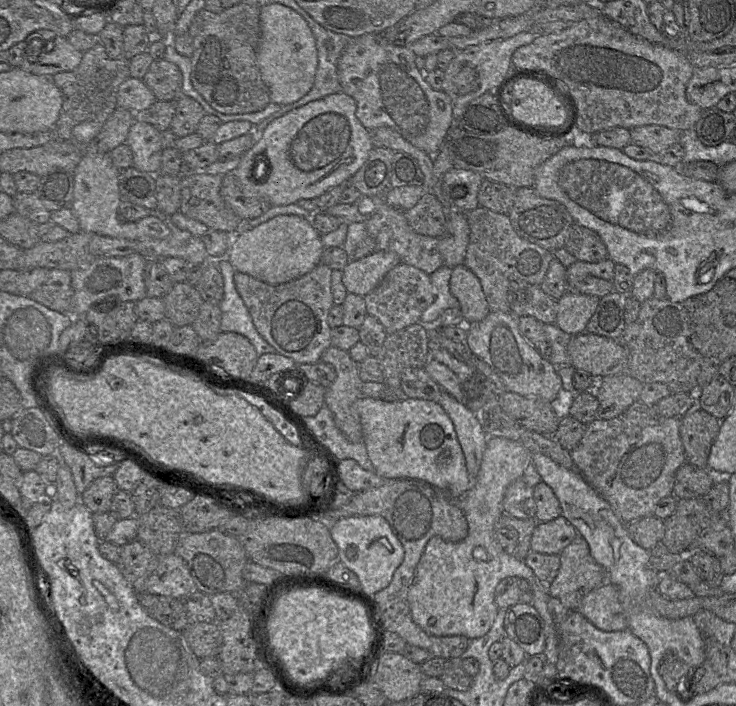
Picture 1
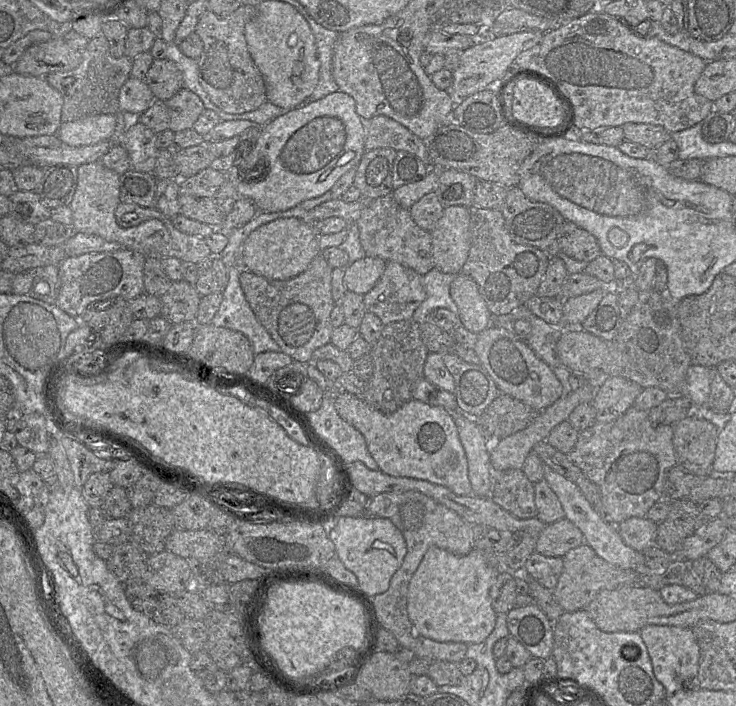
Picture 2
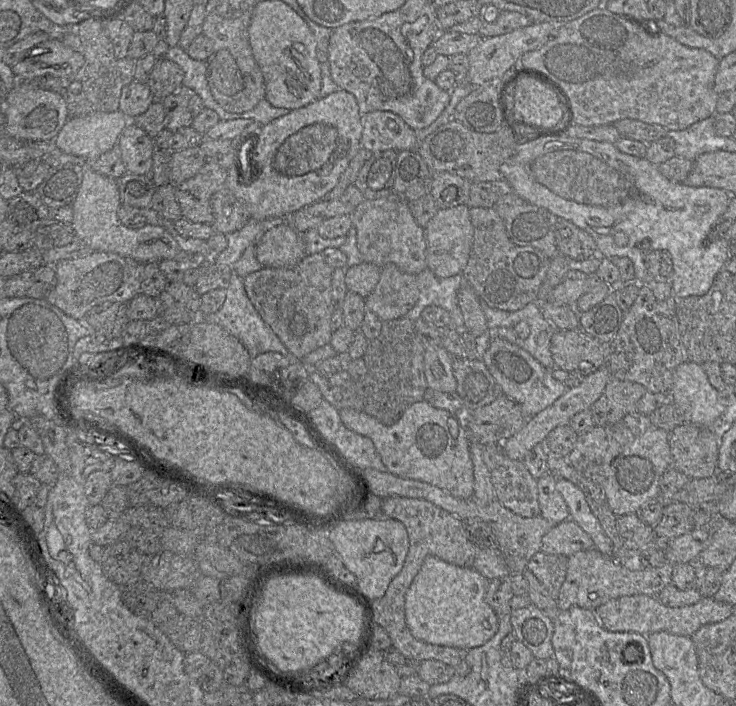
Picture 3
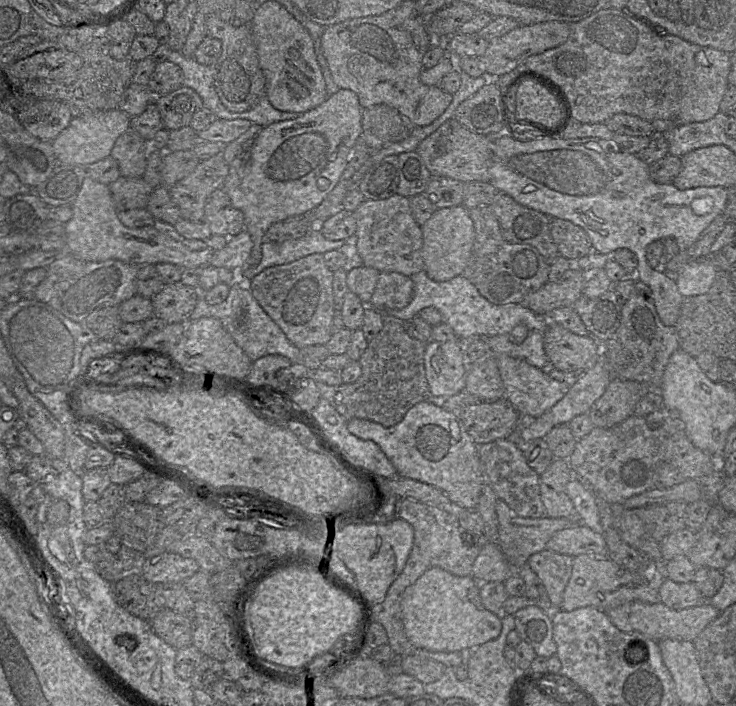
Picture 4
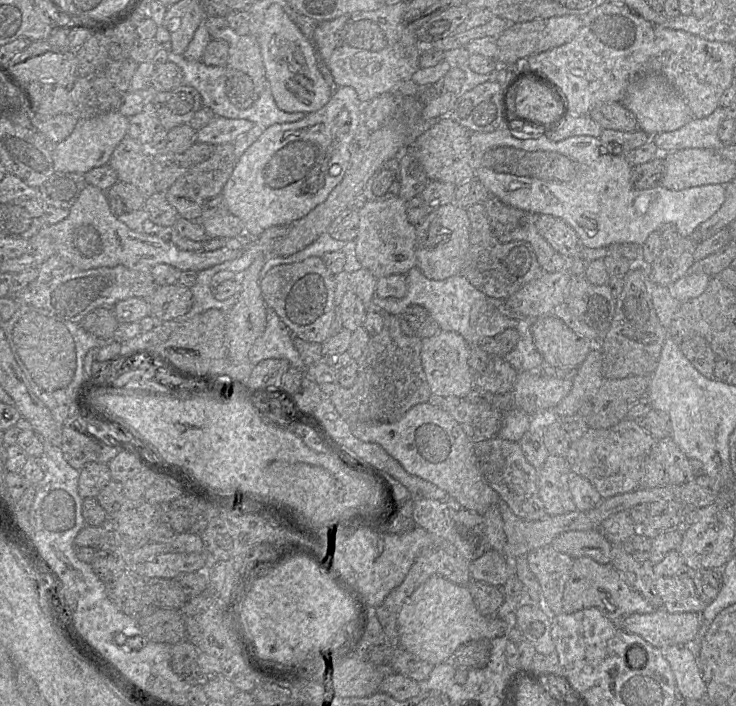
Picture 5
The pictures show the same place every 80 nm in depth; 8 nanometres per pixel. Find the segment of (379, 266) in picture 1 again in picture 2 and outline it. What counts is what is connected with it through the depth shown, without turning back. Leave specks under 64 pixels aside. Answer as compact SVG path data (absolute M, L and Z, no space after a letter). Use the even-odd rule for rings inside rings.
M369 256L348 265L343 278L346 290L364 296L379 281L386 265L385 260Z

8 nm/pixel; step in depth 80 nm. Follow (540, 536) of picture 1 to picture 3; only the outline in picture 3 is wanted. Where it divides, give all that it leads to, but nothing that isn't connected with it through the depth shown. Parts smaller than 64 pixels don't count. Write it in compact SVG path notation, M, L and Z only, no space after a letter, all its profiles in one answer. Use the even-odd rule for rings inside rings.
M571 519L554 525L543 536L541 544L541 552L566 557L591 549L594 549L593 540Z

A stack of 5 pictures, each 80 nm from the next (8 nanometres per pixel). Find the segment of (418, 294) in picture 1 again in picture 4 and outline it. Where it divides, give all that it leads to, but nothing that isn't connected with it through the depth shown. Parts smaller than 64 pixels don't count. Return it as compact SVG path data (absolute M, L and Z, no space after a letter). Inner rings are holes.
M381 272L369 307L377 311L403 309L413 298L414 284L410 277L397 272Z

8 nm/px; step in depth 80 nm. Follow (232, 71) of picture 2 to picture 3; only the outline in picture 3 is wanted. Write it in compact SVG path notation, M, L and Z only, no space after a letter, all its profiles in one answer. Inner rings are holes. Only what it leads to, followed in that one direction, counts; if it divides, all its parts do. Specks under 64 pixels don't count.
M252 9L231 18L223 18L214 10L209 10L202 25L202 34L213 42L212 53L206 60L208 86L216 102L229 113L250 111L266 97L264 77L248 38L251 17Z

